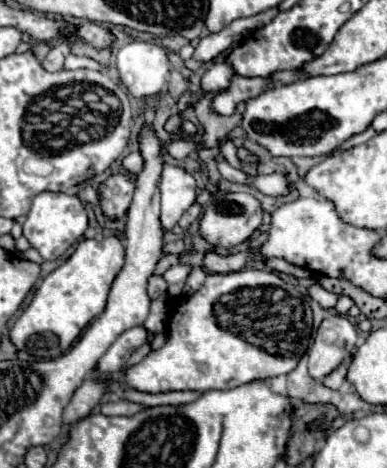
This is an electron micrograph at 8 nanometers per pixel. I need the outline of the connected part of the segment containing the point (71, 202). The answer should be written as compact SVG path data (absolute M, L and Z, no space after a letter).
M39 193L33 199L33 205L23 221L23 235L31 243L33 249L41 253L43 259L55 261L61 257L75 241L83 237L87 229L87 213L83 203L77 199L77 195L67 193Z

